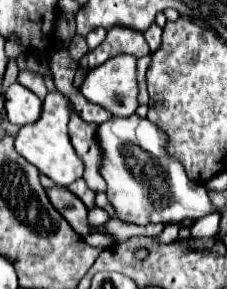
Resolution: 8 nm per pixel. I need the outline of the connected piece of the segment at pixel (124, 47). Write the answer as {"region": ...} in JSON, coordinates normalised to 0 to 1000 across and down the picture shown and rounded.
{"region":[[[498,93],[471,107],[463,142],[419,176],[392,176],[374,190],[366,218],[383,225],[383,239],[410,239],[533,183],[559,183],[559,190],[586,190],[612,204],[612,197],[656,190],[665,176],[656,176],[656,156],[648,156],[630,114],[612,114],[595,100],[559,100],[559,93]]]}

